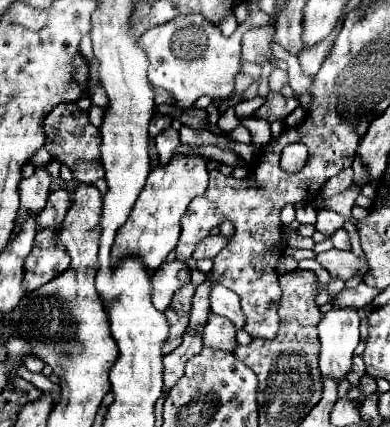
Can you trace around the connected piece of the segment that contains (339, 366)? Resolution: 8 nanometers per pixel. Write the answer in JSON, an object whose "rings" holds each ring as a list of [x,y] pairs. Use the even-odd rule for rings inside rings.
{"rings":[[[333,308],[319,322],[319,370],[339,382],[353,368],[353,354],[359,344],[359,316],[355,308]]]}

